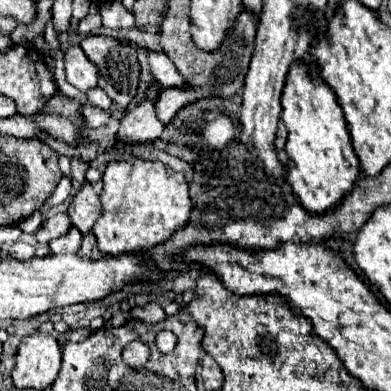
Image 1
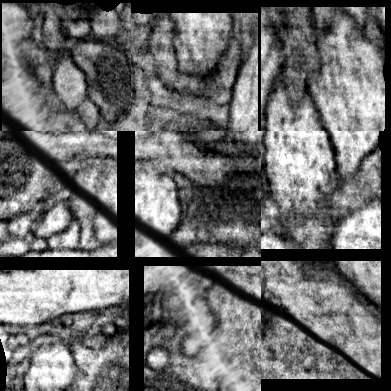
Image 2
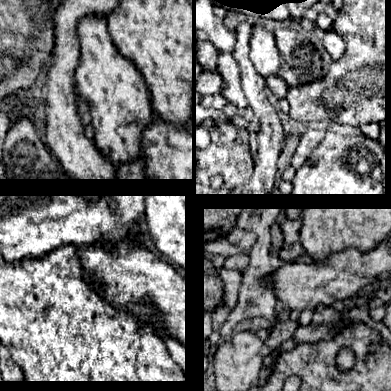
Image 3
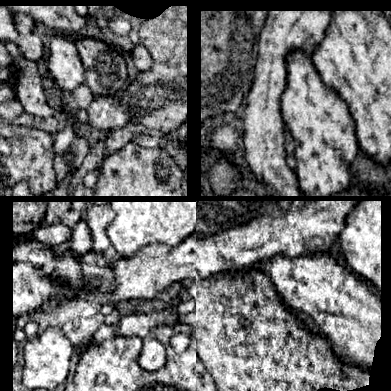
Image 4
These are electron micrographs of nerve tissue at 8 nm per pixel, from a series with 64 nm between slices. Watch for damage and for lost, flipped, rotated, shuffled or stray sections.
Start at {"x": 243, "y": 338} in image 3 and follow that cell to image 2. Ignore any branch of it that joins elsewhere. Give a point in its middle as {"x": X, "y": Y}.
{"x": 54, "y": 371}

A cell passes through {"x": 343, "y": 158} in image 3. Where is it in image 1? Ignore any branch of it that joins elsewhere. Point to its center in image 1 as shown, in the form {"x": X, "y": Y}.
{"x": 142, "y": 206}

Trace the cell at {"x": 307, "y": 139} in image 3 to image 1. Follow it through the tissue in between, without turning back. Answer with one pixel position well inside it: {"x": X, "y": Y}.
{"x": 142, "y": 125}

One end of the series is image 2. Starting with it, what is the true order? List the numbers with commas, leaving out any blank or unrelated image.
2, 1, 4, 3

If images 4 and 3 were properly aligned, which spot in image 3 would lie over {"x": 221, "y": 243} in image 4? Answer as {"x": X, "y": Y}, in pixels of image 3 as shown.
{"x": 25, "y": 227}

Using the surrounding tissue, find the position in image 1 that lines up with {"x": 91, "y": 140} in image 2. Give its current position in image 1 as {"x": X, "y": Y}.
{"x": 120, "y": 138}

